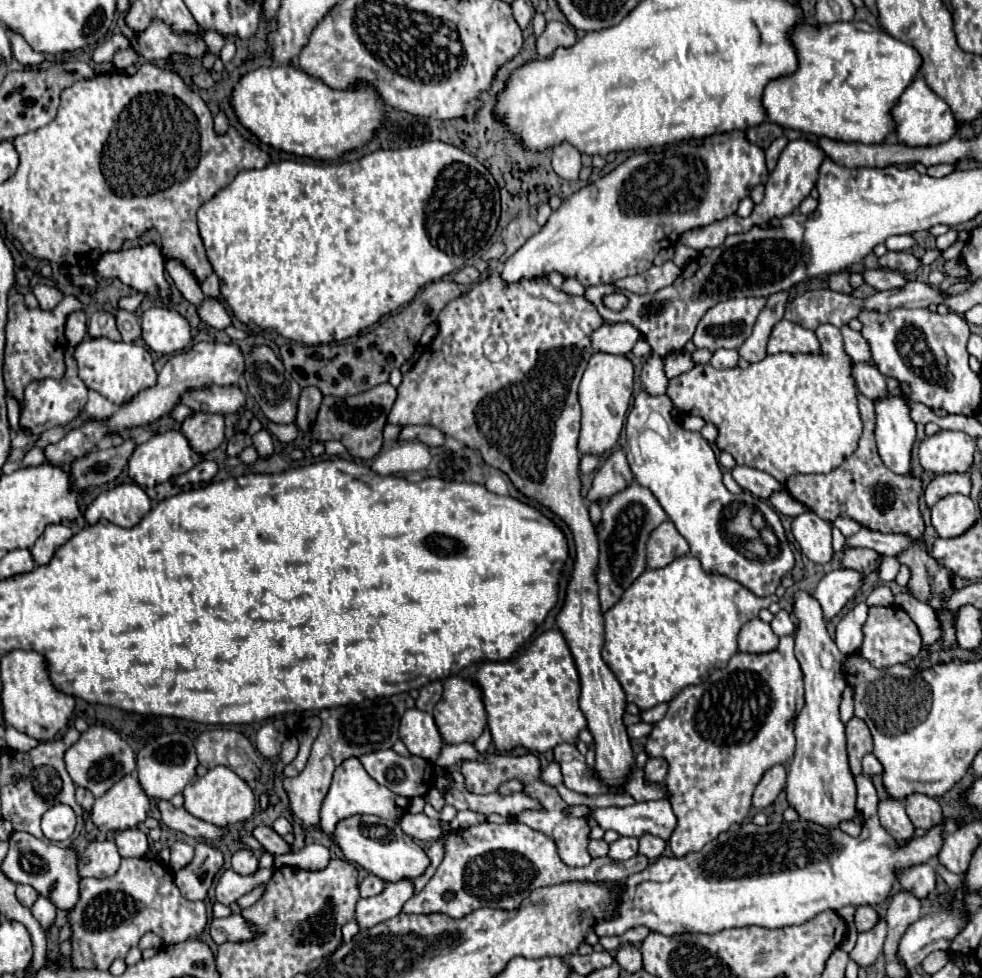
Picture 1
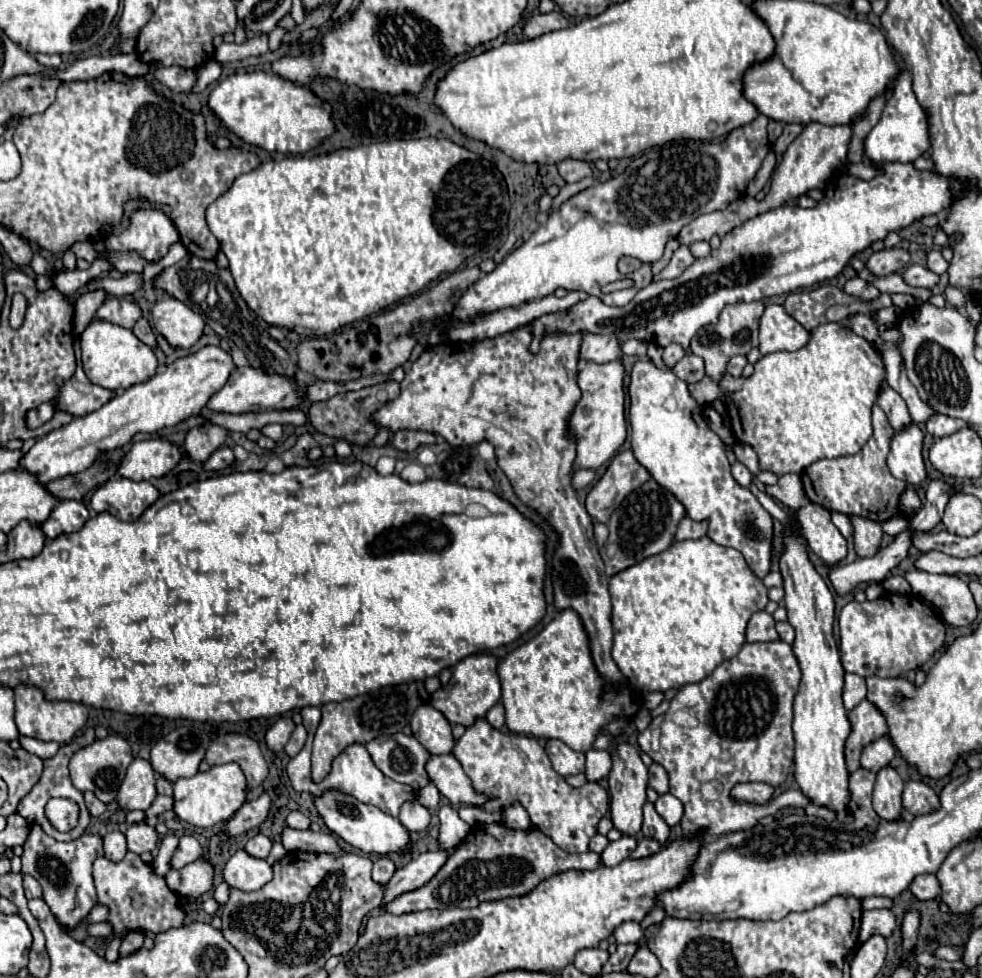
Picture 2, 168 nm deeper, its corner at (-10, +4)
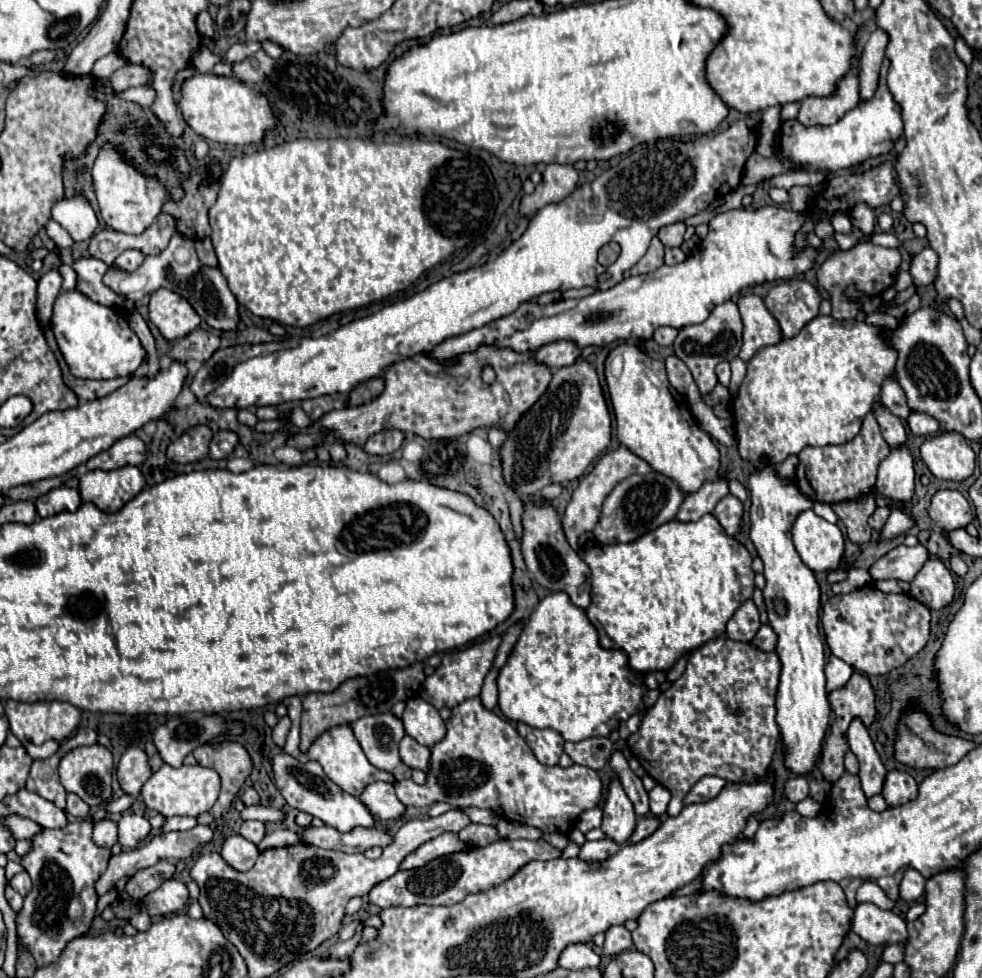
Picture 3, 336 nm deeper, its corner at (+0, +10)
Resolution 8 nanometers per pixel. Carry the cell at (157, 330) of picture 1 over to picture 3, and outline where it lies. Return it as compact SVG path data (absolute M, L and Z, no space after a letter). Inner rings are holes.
M159 288L151 294L149 318L167 340L187 336L201 324L201 318L195 314L193 306L167 288Z

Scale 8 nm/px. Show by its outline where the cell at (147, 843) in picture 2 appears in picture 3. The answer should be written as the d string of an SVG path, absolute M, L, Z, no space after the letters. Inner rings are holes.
M123 812L119 820L119 844L123 848L137 848L149 834L151 826L145 816L137 816L133 812Z

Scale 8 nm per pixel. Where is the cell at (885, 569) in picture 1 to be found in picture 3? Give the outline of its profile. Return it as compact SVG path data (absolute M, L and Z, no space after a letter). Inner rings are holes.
M929 558L910 582L910 595L931 610L941 610L953 600L955 584L949 568L939 558Z

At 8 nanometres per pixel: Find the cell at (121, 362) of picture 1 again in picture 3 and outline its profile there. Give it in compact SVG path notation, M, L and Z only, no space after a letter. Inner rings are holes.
M79 290L59 292L53 304L51 328L71 374L77 378L107 380L129 376L145 360L145 348L141 346L137 334L131 330L127 312L121 308L107 308L91 302L91 298L87 298Z

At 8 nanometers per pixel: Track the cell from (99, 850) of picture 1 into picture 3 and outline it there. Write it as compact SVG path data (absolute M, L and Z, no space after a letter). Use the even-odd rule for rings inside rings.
M109 818L99 820L93 826L93 842L97 846L105 846L105 848L111 848L113 844L117 844L117 824Z

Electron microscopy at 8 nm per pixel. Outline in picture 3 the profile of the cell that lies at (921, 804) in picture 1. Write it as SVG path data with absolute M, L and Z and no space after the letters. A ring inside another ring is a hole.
M893 770L893 772L887 772L881 794L887 806L901 806L917 798L917 782L907 772Z

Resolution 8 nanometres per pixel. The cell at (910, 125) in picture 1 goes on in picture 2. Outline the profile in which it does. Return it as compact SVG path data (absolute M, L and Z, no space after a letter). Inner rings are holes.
M903 68L899 78L895 80L893 94L887 98L887 106L881 114L881 120L865 138L865 156L873 162L913 162L931 148L929 112L925 112L921 104L917 104L917 96L913 96L911 84L913 76L909 76L909 68Z

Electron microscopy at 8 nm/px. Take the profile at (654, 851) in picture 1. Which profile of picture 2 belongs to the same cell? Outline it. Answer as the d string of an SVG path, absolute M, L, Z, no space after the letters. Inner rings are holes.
M647 802L643 806L643 824L641 824L641 834L645 838L653 838L659 844L665 844L669 840L669 826L665 824L665 820L655 812L653 804Z

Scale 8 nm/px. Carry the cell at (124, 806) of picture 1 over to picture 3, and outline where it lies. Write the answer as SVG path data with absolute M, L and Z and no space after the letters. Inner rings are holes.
M127 748L117 764L117 780L125 794L139 796L141 786L149 780L151 768L147 762L147 754L141 748Z

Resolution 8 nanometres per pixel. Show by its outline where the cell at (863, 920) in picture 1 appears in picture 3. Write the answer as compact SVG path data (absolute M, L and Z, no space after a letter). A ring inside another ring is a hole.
M859 904L851 922L851 930L867 944L895 944L907 940L905 920L895 912L881 910L875 904Z

